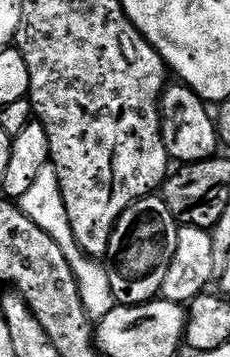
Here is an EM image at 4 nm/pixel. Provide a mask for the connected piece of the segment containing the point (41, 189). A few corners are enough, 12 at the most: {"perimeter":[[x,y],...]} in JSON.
{"perimeter":[[54,165],[41,167],[21,201],[66,253],[87,316],[116,307],[102,260],[73,235]]}

